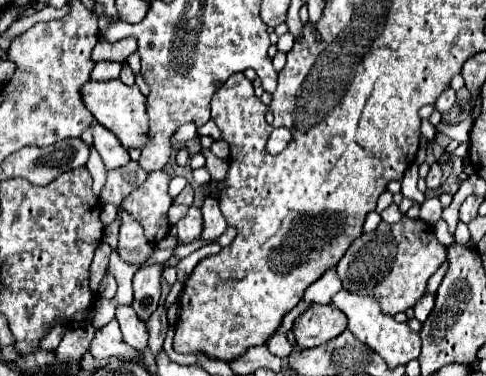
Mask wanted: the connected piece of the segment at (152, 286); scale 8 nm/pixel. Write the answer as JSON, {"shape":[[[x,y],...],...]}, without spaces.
{"shape":[[[169,259],[165,263],[153,263],[153,265],[145,265],[141,267],[135,277],[133,277],[133,291],[135,291],[135,299],[133,299],[133,309],[139,313],[139,317],[143,321],[149,319],[149,315],[157,309],[159,305],[159,297],[161,297],[161,275],[165,267],[175,265],[177,259]]]}

